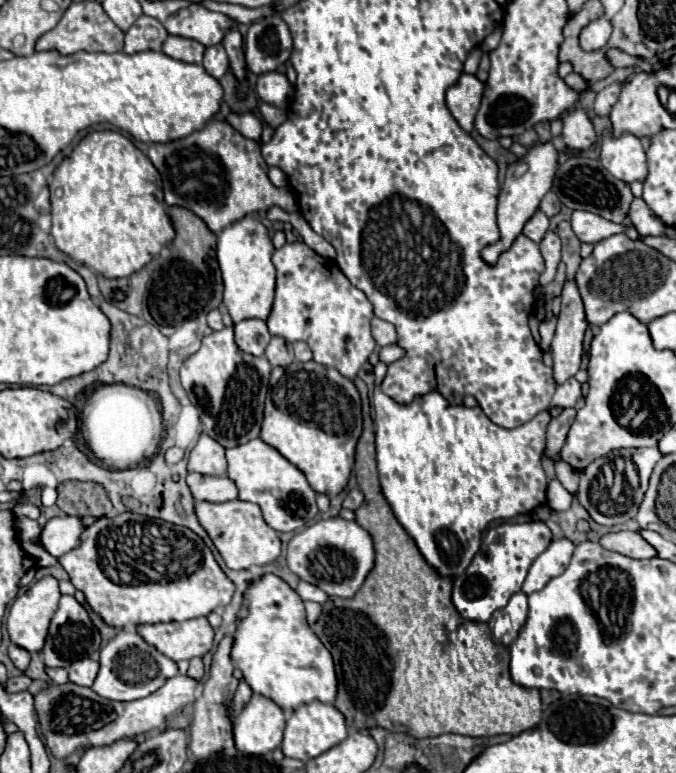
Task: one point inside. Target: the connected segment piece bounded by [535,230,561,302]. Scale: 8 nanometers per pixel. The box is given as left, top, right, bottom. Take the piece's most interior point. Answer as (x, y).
(550, 246)

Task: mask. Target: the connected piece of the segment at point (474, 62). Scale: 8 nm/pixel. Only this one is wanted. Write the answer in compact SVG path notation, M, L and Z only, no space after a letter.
M475 47L474 49L472 49L469 52L467 60L463 65L464 72L469 74L475 74L478 69L481 56L482 51L479 47Z

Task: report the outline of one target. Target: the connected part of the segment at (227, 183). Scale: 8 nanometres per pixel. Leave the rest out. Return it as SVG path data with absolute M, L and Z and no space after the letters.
M211 120L203 130L195 130L181 140L151 144L149 158L163 180L165 202L183 206L197 214L213 234L251 212L279 206L285 212L297 210L297 196L289 188L277 188L267 176L261 144L241 136L231 124Z

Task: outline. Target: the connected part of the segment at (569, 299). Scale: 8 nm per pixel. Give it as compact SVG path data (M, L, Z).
M565 280L561 292L561 312L551 342L553 372L557 384L563 384L579 370L583 354L583 332L587 326L589 324L585 318L577 284L575 280Z

